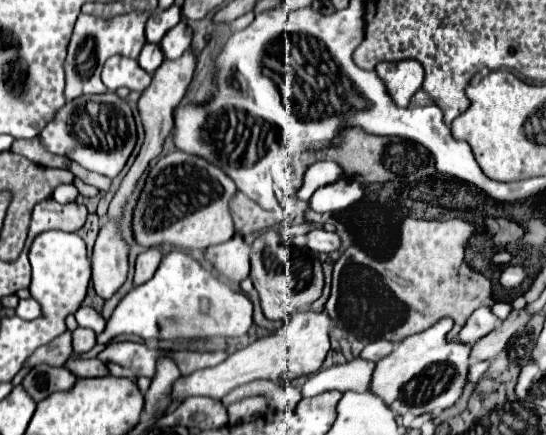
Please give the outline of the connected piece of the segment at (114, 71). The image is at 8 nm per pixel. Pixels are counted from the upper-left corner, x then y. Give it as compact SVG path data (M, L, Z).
M114 56L108 58L106 66L102 68L102 82L108 86L110 92L114 92L118 86L142 92L150 82L150 74L146 74L146 70L142 70L132 58Z

